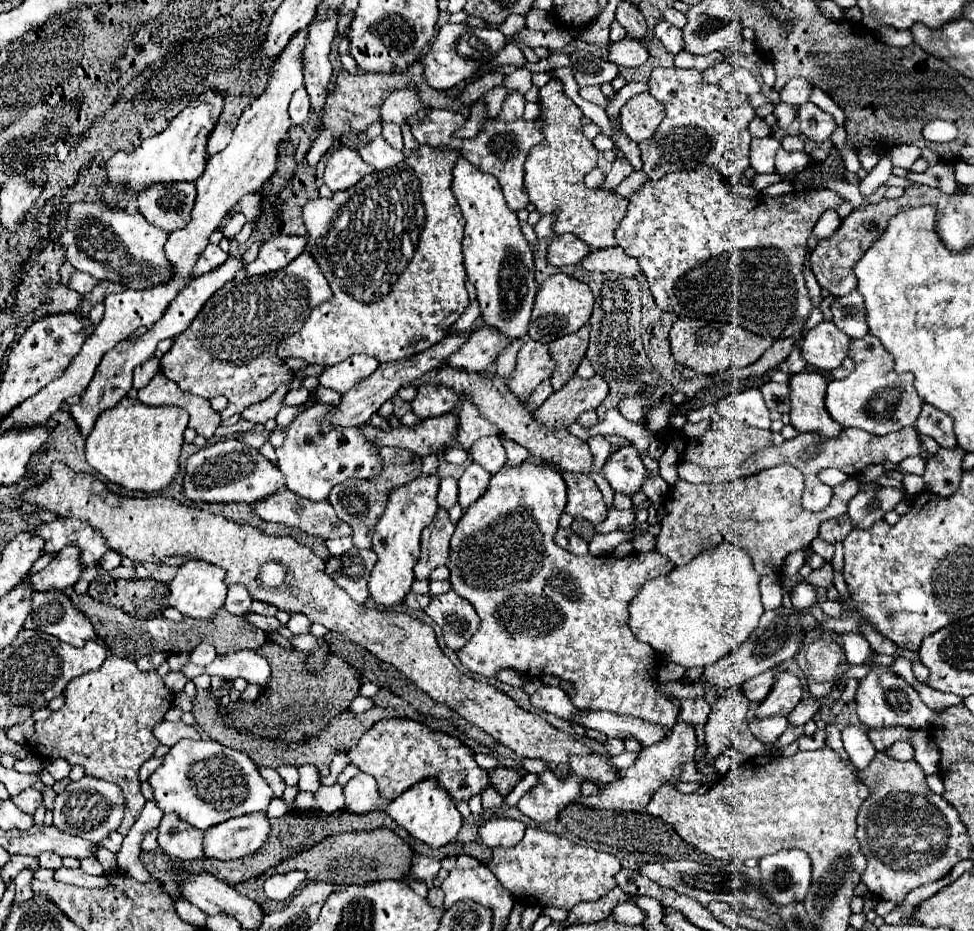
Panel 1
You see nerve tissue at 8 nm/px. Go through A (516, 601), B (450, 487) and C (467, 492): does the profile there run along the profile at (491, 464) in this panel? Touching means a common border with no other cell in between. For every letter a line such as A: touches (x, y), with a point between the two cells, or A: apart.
A: touches (501, 469)
B: apart
C: touches (483, 467)

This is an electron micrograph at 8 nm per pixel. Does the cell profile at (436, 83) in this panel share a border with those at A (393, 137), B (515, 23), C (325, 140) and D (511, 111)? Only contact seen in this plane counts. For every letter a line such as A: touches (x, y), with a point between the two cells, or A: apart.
A: apart
B: touches (502, 33)
C: touches (426, 82)
D: apart

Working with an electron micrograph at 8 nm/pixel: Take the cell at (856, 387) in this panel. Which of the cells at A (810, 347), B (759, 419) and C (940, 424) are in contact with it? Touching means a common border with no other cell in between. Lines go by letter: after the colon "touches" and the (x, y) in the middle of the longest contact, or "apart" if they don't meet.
A: touches (847, 347)
B: apart
C: touches (919, 413)

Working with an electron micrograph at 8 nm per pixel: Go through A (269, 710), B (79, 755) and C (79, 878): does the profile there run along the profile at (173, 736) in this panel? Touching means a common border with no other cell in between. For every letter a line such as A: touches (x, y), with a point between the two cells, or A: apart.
A: apart
B: touches (153, 731)
C: apart

